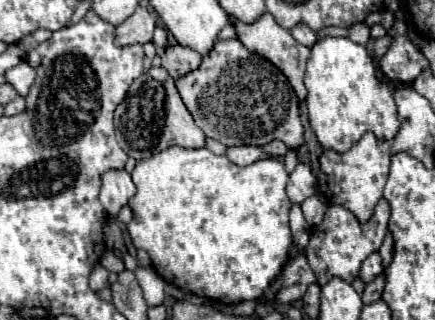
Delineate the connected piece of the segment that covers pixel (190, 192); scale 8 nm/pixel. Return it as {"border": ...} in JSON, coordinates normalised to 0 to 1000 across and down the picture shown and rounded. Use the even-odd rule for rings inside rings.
{"border":[[[395,456],[372,481],[313,506],[303,563],[317,600],[294,631],[308,663],[294,719],[308,769],[340,788],[349,831],[382,881],[464,931],[501,944],[561,944],[593,938],[621,881],[644,856],[671,763],[662,713],[667,619],[657,606],[662,544],[644,500],[611,494],[552,525],[520,488],[497,488],[478,463],[428,469]]]}

